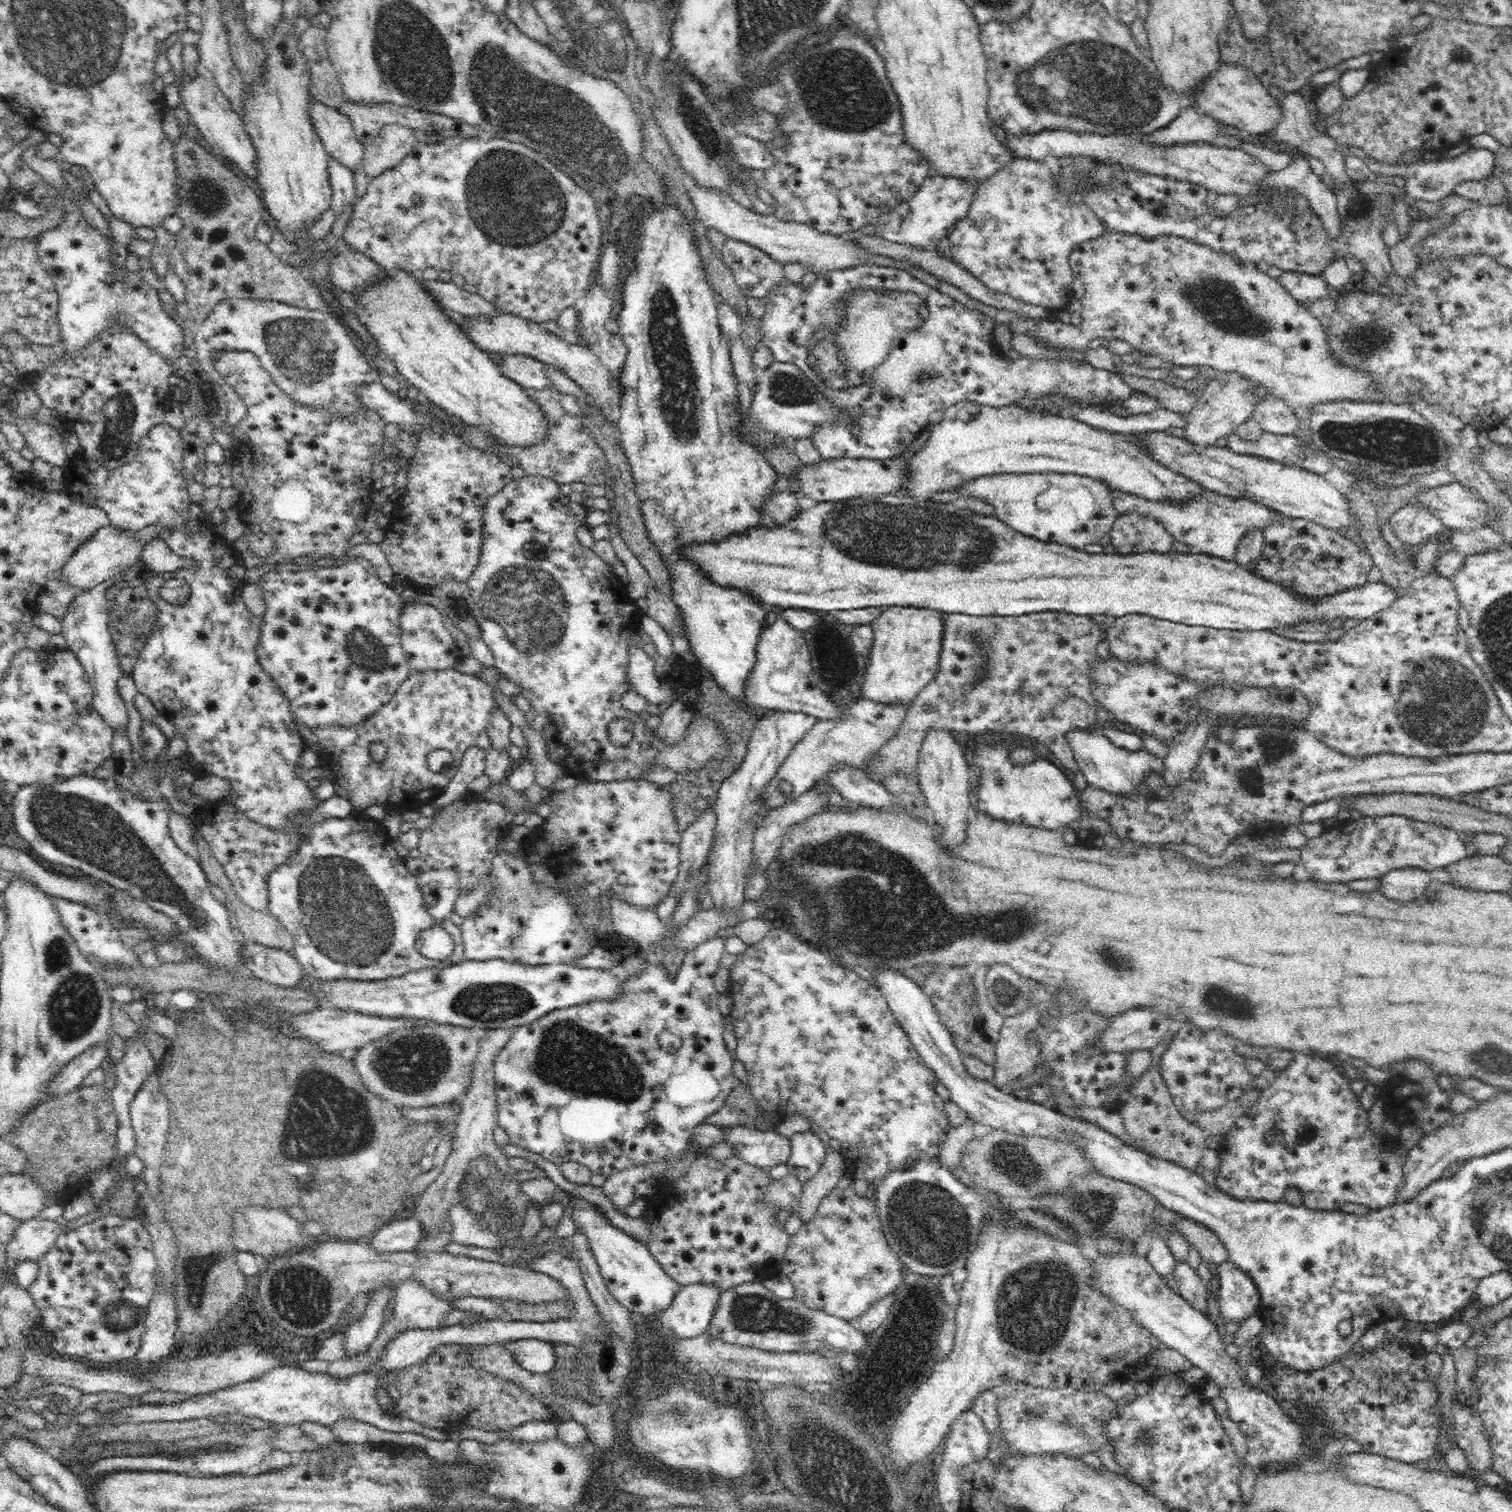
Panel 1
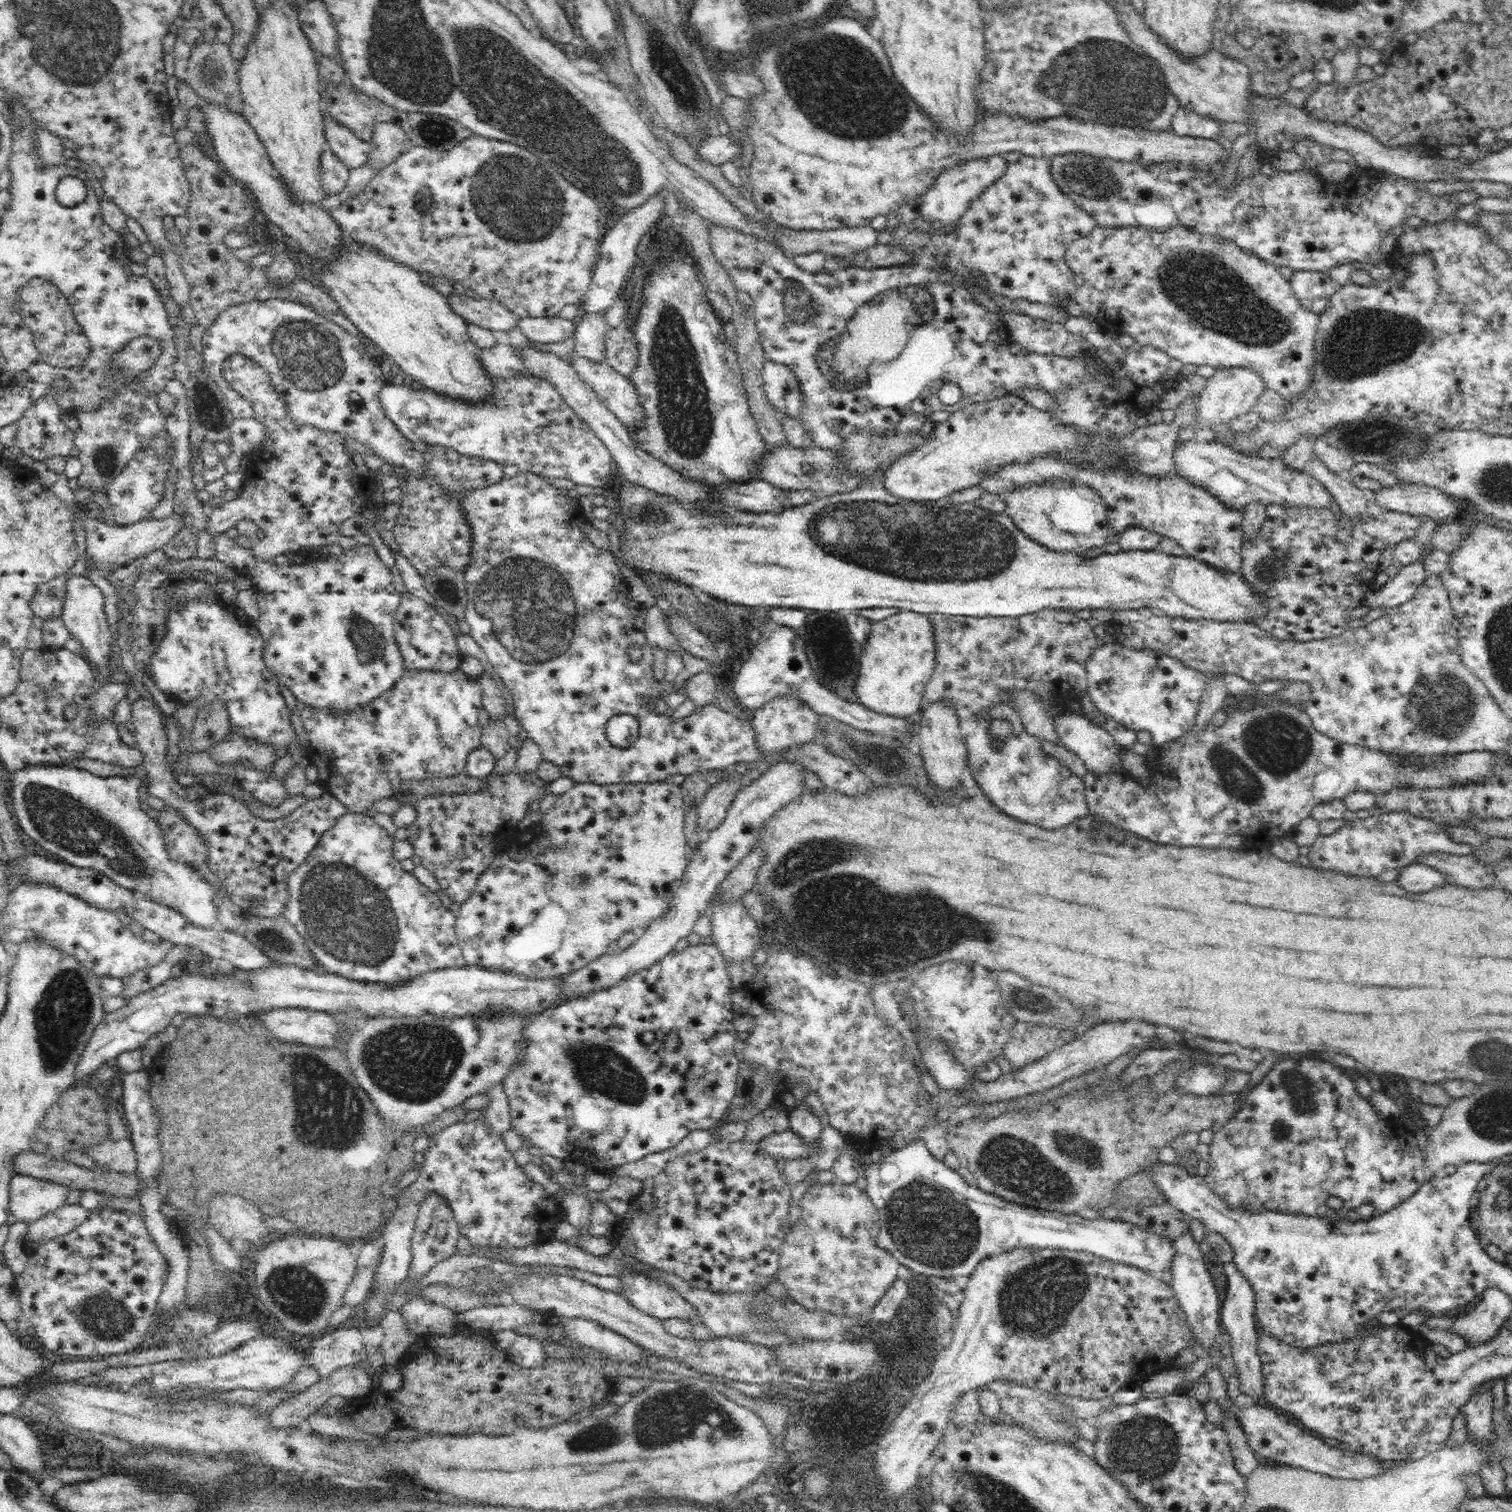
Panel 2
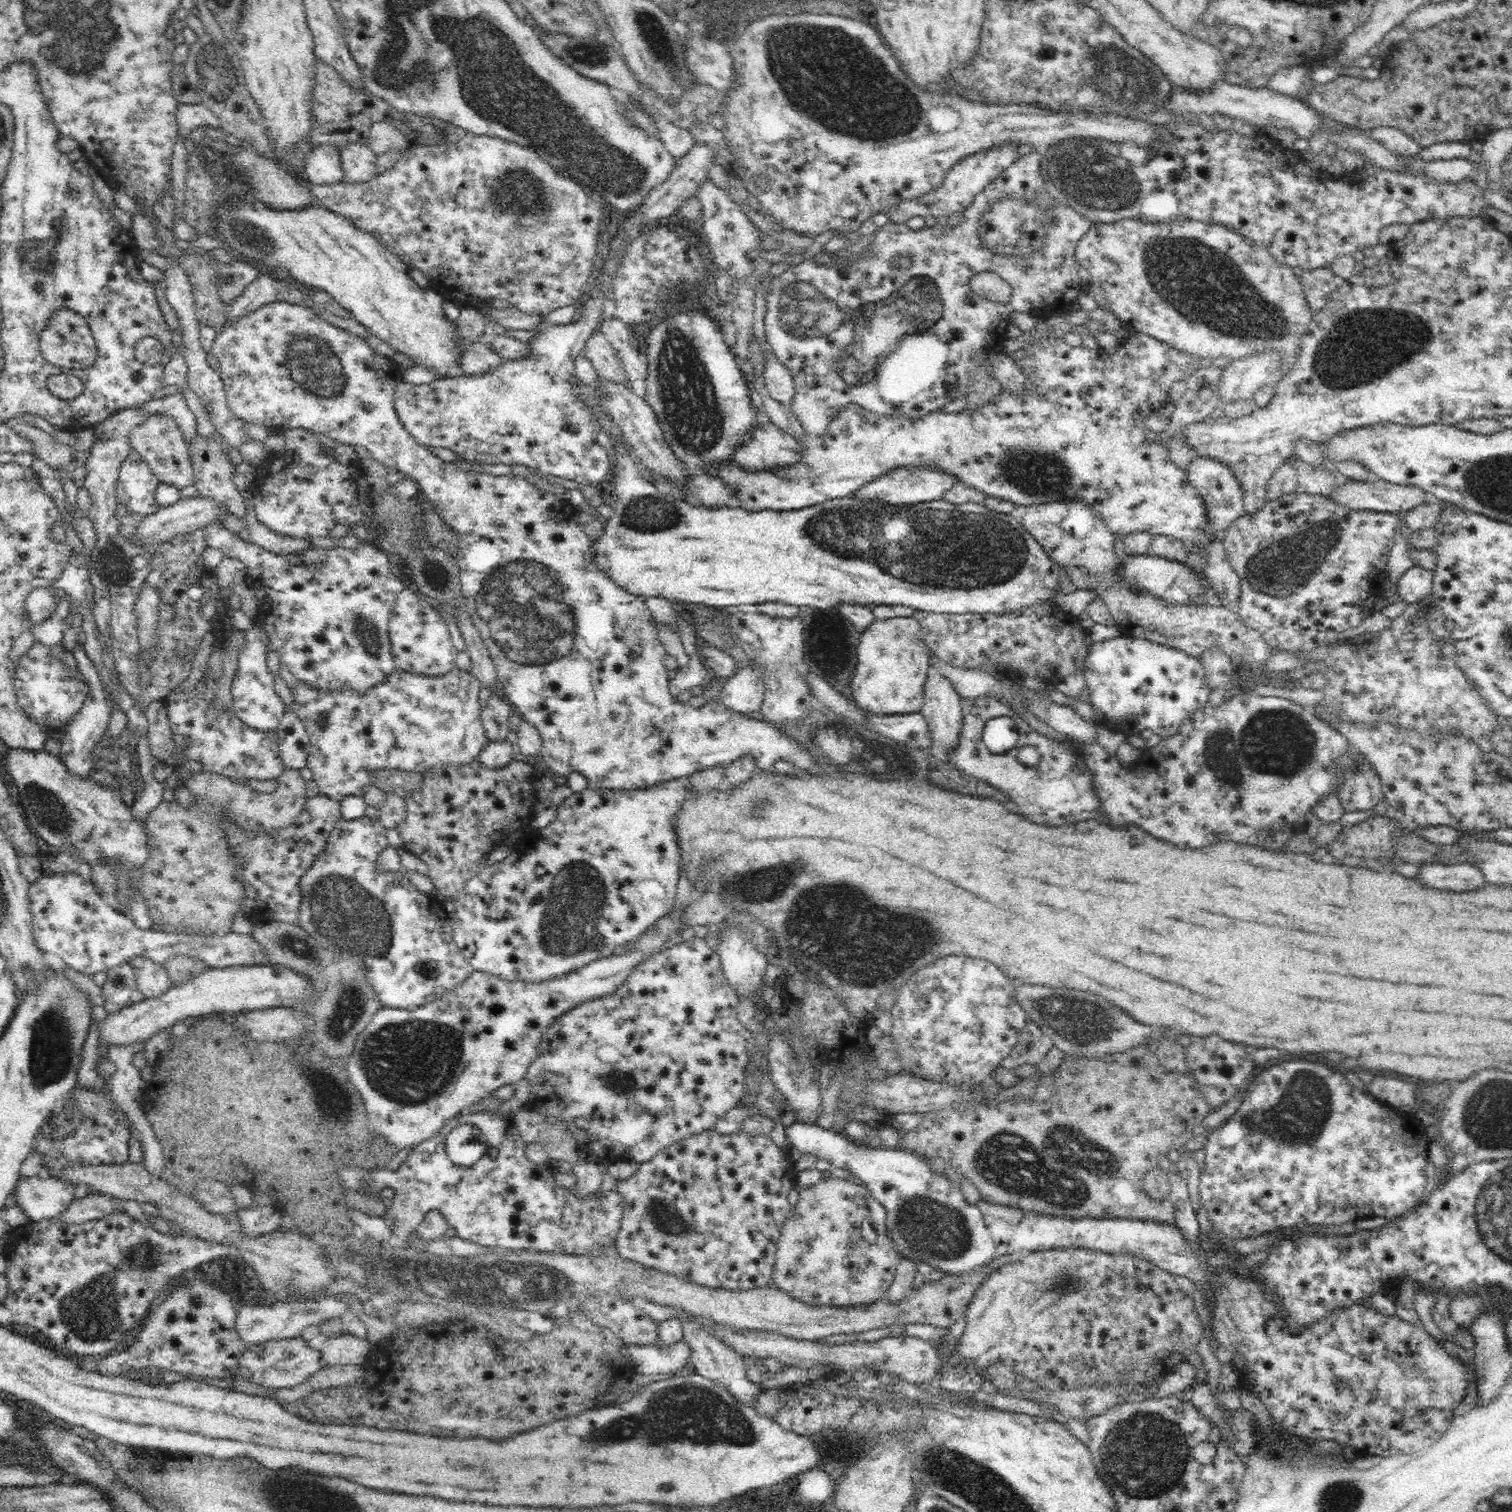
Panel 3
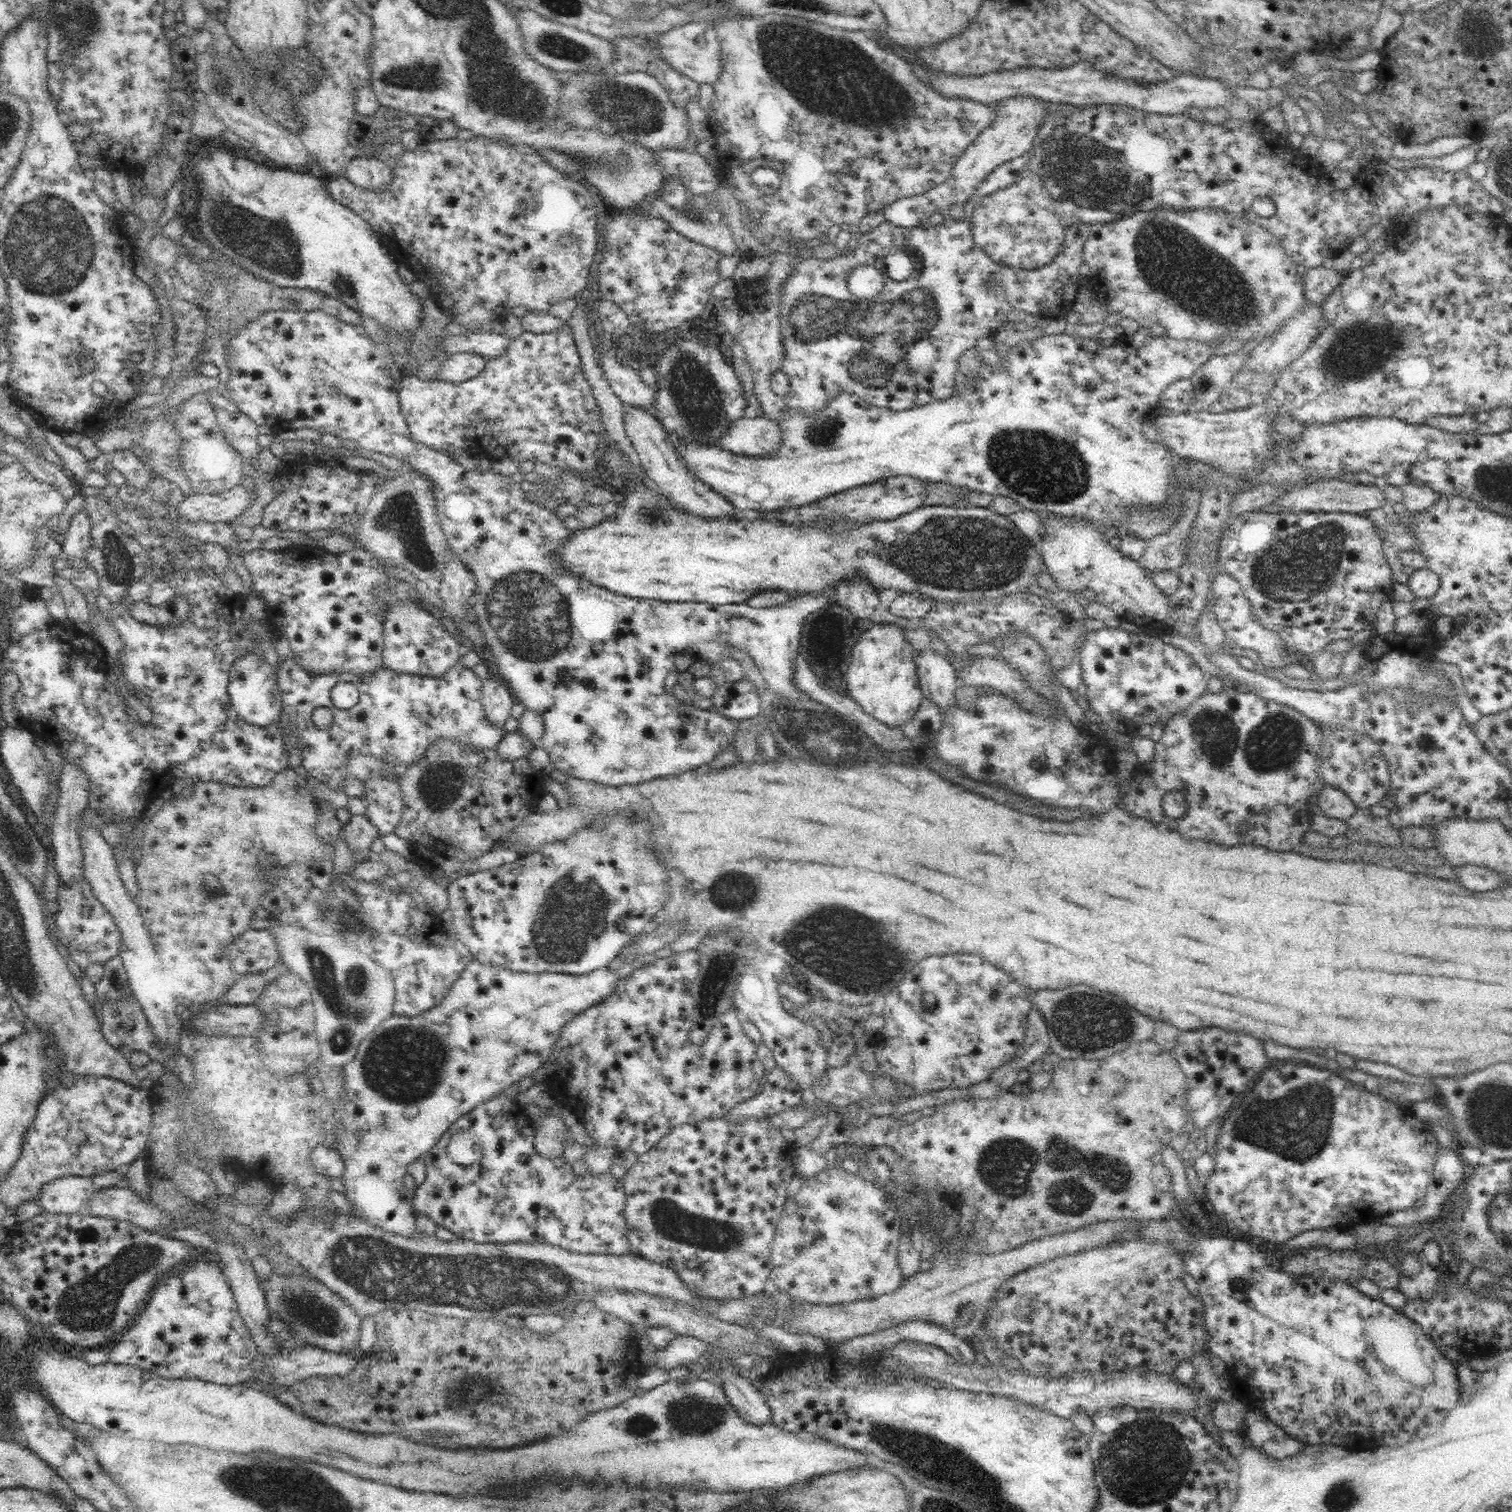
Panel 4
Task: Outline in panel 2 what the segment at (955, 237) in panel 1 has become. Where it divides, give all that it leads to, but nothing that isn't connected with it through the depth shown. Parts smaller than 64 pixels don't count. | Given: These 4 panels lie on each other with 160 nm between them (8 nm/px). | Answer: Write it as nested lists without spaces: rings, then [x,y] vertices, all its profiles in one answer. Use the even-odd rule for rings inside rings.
[[[1023,154],[1017,162],[1010,163],[1004,176],[987,186],[967,208],[962,224],[964,225],[957,231],[954,248],[944,250],[938,246],[938,260],[934,260],[932,256],[930,233],[940,234],[940,230],[933,228],[929,232],[918,232],[915,227],[910,228],[899,222],[895,227],[886,228],[886,231],[892,236],[891,245],[899,245],[908,256],[913,256],[913,262],[910,260],[906,264],[872,269],[866,269],[862,265],[808,272],[800,268],[795,259],[786,257],[766,236],[740,232],[732,226],[720,226],[718,222],[712,224],[704,219],[709,248],[714,257],[725,268],[726,275],[736,288],[747,292],[753,300],[752,315],[765,354],[772,362],[791,368],[800,385],[798,418],[810,435],[812,446],[832,448],[832,436],[836,442],[840,442],[840,438],[846,434],[844,426],[824,421],[832,412],[830,404],[836,390],[840,392],[842,406],[844,398],[848,398],[848,414],[852,414],[854,426],[860,426],[858,420],[862,420],[872,423],[868,429],[874,426],[886,429],[895,427],[909,432],[921,427],[932,414],[944,414],[944,410],[959,411],[972,403],[1011,395],[1017,387],[1030,386],[1052,393],[1052,390],[1056,391],[1066,383],[1072,383],[1072,378],[1081,374],[1080,363],[1072,361],[1072,358],[1038,353],[1010,353],[1010,336],[1005,321],[997,313],[988,310],[984,302],[980,302],[980,292],[992,294],[994,298],[1026,300],[1061,309],[1066,308],[1070,300],[1074,300],[1075,272],[1067,263],[1065,254],[1072,242],[1090,233],[1097,224],[1090,214],[1066,198],[1054,185],[1049,174],[1049,159]],[[974,272],[976,276],[985,278],[987,283],[976,282]],[[928,282],[932,284],[929,289],[924,285]],[[924,324],[931,324],[928,330],[924,330],[924,334],[908,338],[912,334],[912,328],[916,330]],[[888,344],[908,344],[908,350],[912,350],[912,354],[904,352],[900,362],[872,362],[880,354],[888,352]],[[864,382],[868,382],[868,386],[864,386]],[[946,382],[957,383],[961,388],[962,399],[956,405],[944,405],[939,400],[938,390]],[[844,390],[848,390],[848,394],[844,394]]]

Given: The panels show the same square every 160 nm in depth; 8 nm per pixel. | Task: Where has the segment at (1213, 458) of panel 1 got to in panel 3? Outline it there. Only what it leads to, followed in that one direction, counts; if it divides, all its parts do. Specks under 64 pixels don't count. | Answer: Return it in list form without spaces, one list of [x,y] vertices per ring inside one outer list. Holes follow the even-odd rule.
[[[1197,456],[1187,472],[1187,477],[1198,497],[1202,499],[1202,505],[1204,505],[1204,524],[1200,526],[1200,535],[1196,539],[1192,538],[1186,545],[1186,567],[1201,582],[1201,592],[1195,597],[1194,601],[1190,602],[1190,605],[1208,606],[1213,601],[1211,587],[1206,580],[1207,558],[1211,557],[1211,546],[1215,544],[1215,540],[1244,512],[1243,497],[1241,496],[1240,485],[1230,474],[1230,469],[1224,467],[1222,463],[1214,461],[1214,459]]]

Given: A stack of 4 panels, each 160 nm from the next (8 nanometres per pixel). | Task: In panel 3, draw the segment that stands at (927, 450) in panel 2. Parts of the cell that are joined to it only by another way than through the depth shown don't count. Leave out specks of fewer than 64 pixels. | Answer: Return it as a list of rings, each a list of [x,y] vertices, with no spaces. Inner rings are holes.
[[[900,467],[892,471],[892,474],[882,475],[872,482],[867,482],[856,490],[856,494],[850,494],[848,497],[858,498],[860,501],[880,500],[890,506],[902,506],[902,504],[918,504],[918,502],[930,502],[930,500],[940,500],[959,493],[958,486],[954,477],[946,473],[938,473],[928,469],[916,469]]]

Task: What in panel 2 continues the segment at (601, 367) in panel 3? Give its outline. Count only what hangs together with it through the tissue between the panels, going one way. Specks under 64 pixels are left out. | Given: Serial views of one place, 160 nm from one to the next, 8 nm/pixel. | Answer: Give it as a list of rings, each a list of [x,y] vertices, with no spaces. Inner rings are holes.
[[[602,314],[579,319],[575,327],[575,352],[594,363],[606,361],[606,322]]]

